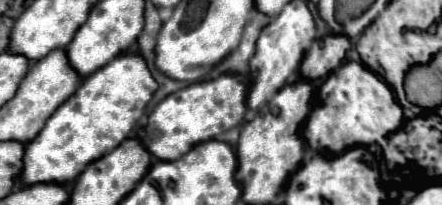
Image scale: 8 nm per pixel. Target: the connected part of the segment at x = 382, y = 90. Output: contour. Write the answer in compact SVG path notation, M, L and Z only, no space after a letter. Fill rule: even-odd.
M346 62L318 88L318 106L308 116L306 136L316 150L342 152L350 146L368 146L396 130L396 122L404 120L402 106L396 102L392 88L360 62Z

